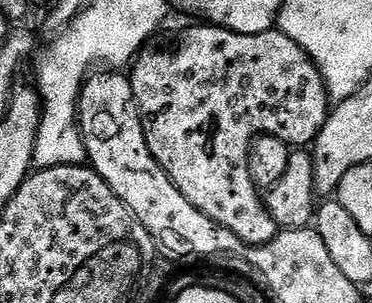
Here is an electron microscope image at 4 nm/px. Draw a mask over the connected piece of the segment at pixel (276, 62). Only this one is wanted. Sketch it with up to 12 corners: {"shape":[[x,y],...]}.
{"shape":[[189,27],[130,67],[147,147],[246,246],[281,228],[249,165],[333,99],[276,28]]}

